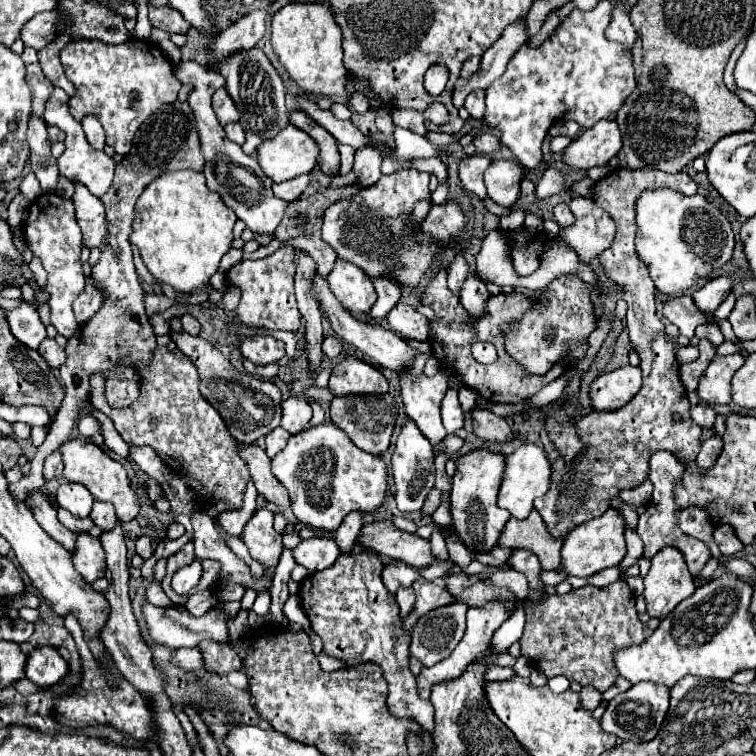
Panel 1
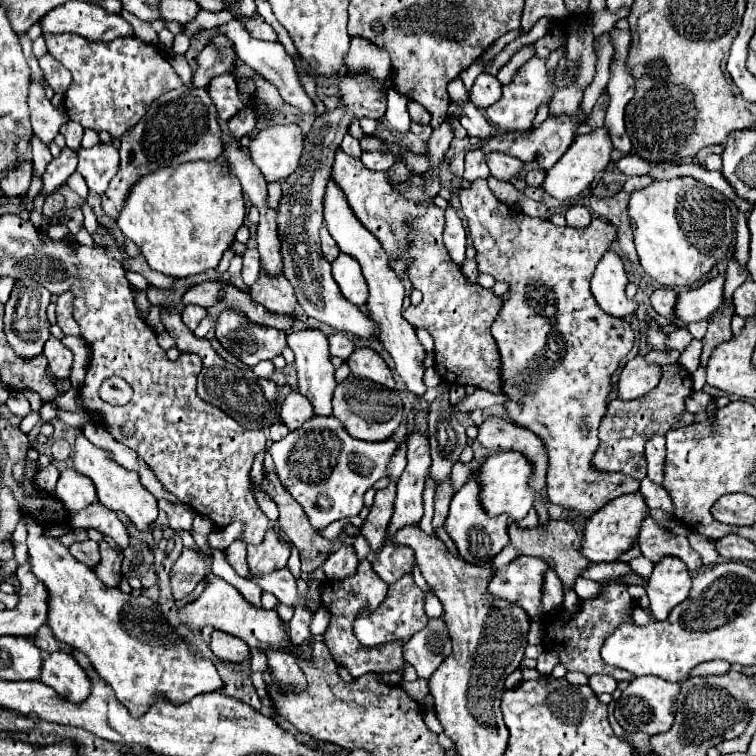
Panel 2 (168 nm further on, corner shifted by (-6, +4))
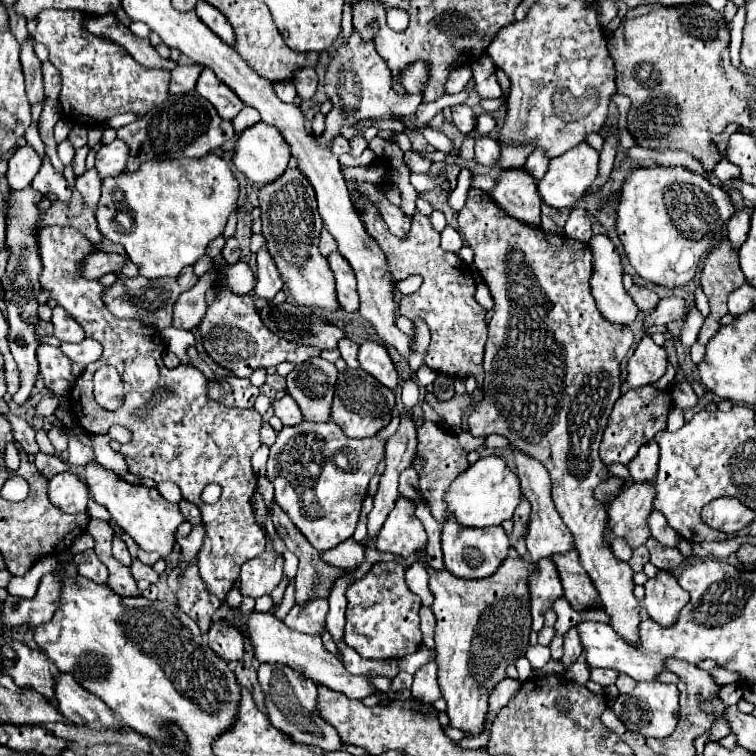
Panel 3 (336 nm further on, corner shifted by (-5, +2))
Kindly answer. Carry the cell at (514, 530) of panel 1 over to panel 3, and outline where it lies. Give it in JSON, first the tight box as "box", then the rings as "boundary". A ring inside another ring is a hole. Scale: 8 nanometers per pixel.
{"box":[551,549,599,611],"boundary":[[[575,549],[567,551],[565,555],[551,557],[559,569],[559,577],[565,589],[565,599],[571,603],[575,611],[583,609],[599,609],[599,593],[591,583],[587,571],[583,571],[579,563],[579,555]]]}

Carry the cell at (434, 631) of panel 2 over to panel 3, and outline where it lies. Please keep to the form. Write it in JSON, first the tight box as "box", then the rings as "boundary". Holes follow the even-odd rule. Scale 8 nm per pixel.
{"box":[411,663,441,703],"boundary":[[[435,663],[423,665],[413,675],[411,693],[413,693],[413,699],[419,699],[423,703],[435,703],[441,697],[441,689],[437,685],[437,667],[435,667]]]}

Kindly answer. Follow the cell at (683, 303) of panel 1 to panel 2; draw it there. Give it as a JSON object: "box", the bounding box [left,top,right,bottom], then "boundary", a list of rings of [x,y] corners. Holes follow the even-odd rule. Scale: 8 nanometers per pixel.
{"box":[650,289,688,327],"boundary":[[[658,289],[658,291],[652,293],[650,301],[652,301],[652,307],[658,315],[666,317],[668,321],[676,323],[678,327],[688,327],[688,323],[678,321],[678,317],[676,317],[676,309],[674,309],[676,307],[676,297],[678,297],[678,293],[674,289]]]}

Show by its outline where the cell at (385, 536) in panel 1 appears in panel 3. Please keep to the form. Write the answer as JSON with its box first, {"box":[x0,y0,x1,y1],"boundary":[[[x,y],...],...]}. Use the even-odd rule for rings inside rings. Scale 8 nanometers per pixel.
{"box":[427,557,535,735],"boundary":[[[507,557],[495,575],[477,581],[459,579],[445,569],[433,571],[427,567],[429,587],[435,595],[431,609],[437,617],[435,661],[439,665],[439,687],[447,701],[451,727],[469,731],[469,735],[483,731],[491,691],[505,679],[505,669],[525,655],[531,633],[531,597],[527,579],[533,571],[535,563],[519,557]]]}

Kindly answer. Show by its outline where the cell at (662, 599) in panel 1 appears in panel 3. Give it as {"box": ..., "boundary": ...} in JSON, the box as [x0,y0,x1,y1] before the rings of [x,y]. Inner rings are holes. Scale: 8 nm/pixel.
{"box":[643,571,689,627],"boundary":[[[659,571],[657,577],[649,579],[643,587],[643,605],[649,617],[663,627],[671,627],[673,623],[677,623],[681,609],[689,603],[689,593],[681,589],[677,577],[671,575],[669,571]]]}

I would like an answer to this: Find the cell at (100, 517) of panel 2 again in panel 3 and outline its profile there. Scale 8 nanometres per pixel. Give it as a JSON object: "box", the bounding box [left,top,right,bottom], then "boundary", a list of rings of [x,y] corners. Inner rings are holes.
{"box":[113,535,131,567],"boundary":[[[117,535],[113,537],[113,557],[115,557],[119,563],[131,567],[131,553],[127,551],[127,545],[125,545]]]}

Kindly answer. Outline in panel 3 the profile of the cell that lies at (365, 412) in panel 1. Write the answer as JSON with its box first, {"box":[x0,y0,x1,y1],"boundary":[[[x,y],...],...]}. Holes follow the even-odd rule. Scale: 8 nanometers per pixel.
{"box":[331,369,395,439],"boundary":[[[345,369],[343,373],[339,373],[331,407],[331,419],[345,431],[345,435],[359,439],[373,437],[391,421],[393,407],[395,407],[393,391],[381,385],[375,377],[371,377],[363,369]]]}

